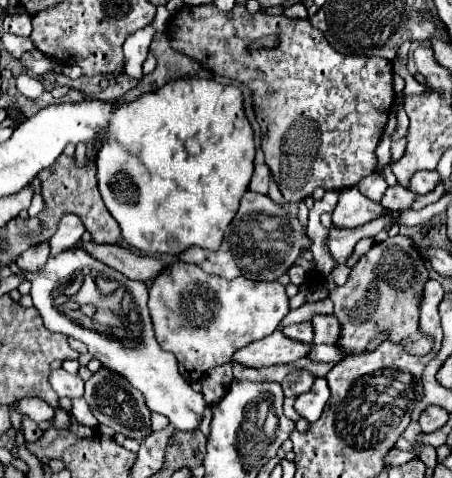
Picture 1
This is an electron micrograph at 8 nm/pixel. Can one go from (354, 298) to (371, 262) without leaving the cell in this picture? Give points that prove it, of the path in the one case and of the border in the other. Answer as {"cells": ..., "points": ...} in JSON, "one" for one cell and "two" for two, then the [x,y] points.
{"cells":"one","points":[[366,280]]}

